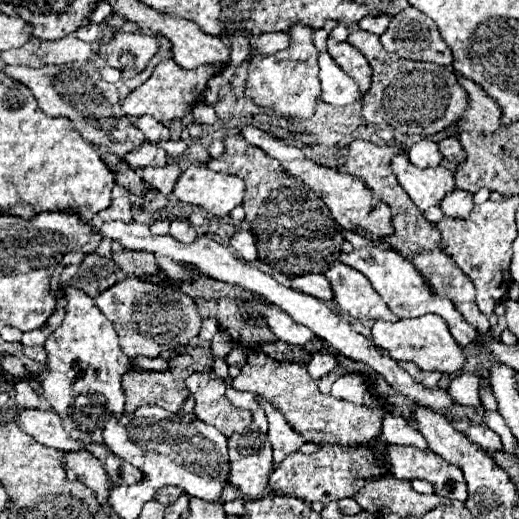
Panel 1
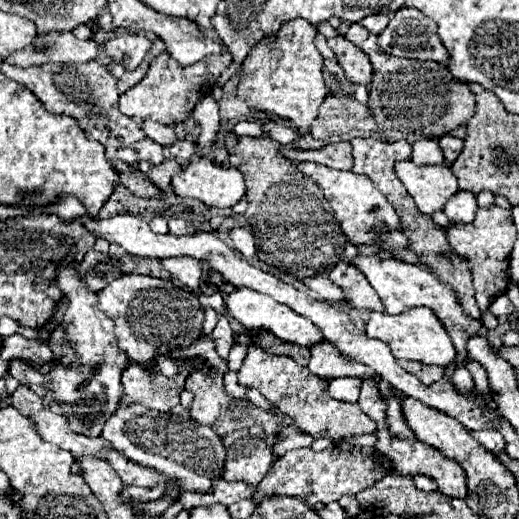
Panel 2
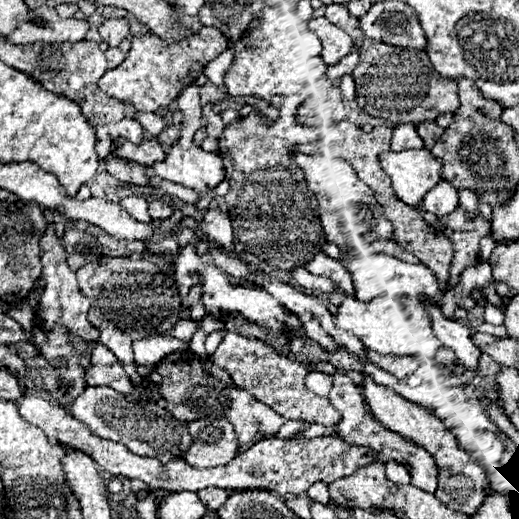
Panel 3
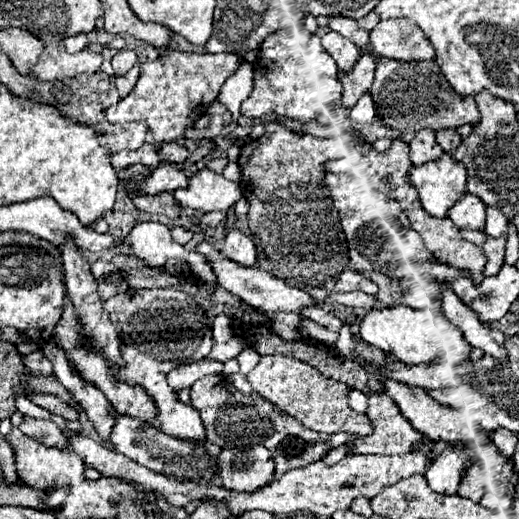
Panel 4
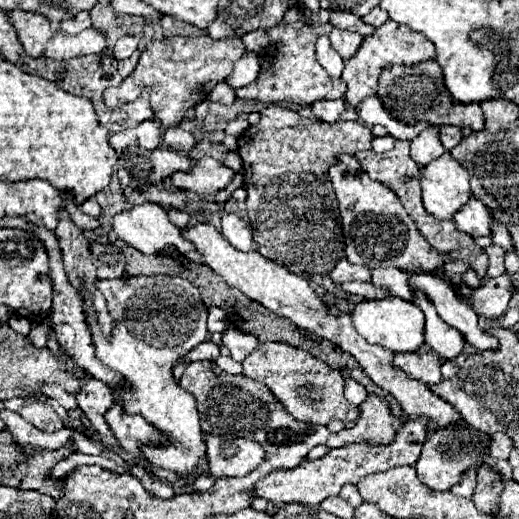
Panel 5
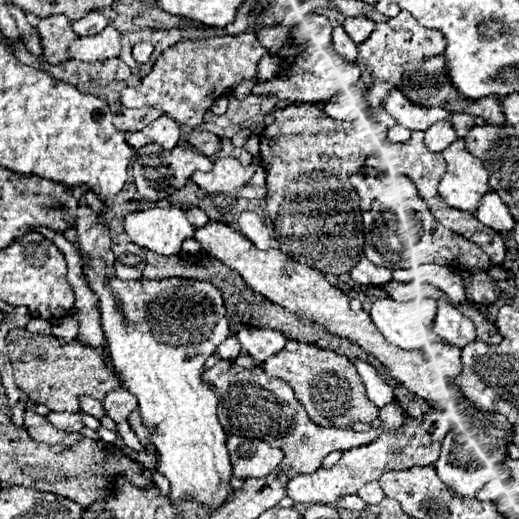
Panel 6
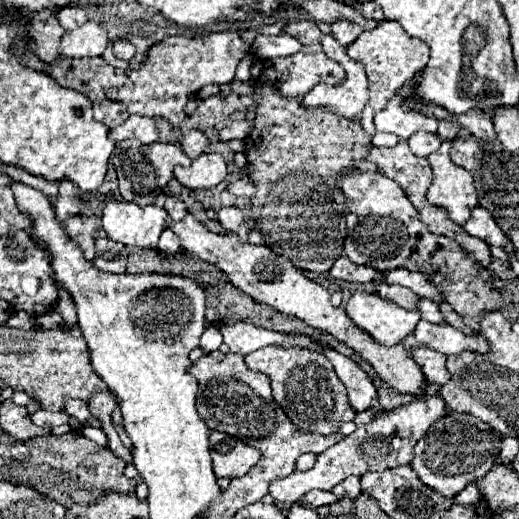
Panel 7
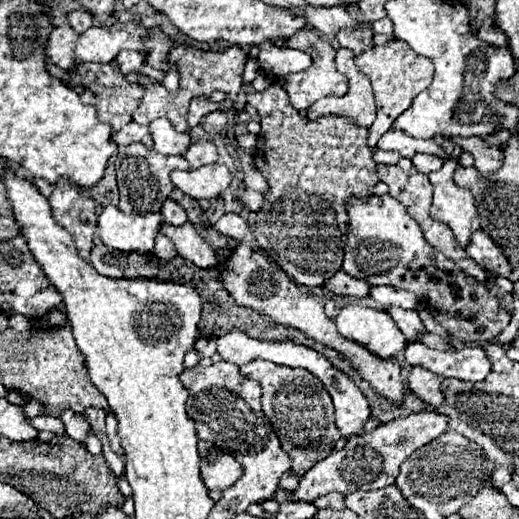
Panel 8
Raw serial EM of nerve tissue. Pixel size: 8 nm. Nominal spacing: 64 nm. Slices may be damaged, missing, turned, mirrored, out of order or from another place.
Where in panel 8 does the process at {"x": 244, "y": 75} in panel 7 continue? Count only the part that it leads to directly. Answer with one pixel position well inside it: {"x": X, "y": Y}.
{"x": 253, "y": 69}

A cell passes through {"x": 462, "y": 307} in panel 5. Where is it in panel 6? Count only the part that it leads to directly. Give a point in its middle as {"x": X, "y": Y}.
{"x": 450, "y": 282}

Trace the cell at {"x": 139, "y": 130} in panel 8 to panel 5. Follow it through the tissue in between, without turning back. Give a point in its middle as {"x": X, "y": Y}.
{"x": 148, "y": 134}

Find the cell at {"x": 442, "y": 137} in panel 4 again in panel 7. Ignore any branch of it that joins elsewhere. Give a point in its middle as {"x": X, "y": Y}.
{"x": 448, "y": 130}

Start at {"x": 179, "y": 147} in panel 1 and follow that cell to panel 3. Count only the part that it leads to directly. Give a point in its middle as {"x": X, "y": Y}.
{"x": 171, "y": 135}

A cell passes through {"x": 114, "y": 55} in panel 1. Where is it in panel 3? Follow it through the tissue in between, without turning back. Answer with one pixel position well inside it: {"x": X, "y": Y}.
{"x": 113, "y": 31}

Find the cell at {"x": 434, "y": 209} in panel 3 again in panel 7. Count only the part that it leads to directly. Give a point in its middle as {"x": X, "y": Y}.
{"x": 482, "y": 224}

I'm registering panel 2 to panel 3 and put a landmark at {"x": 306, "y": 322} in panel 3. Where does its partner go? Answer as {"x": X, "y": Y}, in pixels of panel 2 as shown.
{"x": 331, "y": 331}

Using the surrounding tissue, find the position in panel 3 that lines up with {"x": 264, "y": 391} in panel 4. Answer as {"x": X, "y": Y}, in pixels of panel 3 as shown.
{"x": 230, "y": 368}

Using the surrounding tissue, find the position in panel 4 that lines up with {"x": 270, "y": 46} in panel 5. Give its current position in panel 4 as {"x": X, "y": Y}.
{"x": 267, "y": 57}

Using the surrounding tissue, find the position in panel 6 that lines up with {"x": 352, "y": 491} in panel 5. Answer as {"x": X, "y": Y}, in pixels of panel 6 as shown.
{"x": 373, "y": 492}

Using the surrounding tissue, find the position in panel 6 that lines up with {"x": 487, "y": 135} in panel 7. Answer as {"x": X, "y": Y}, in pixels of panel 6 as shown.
{"x": 501, "y": 125}

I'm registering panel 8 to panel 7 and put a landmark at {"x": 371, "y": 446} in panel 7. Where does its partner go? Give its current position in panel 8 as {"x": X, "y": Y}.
{"x": 359, "y": 465}

